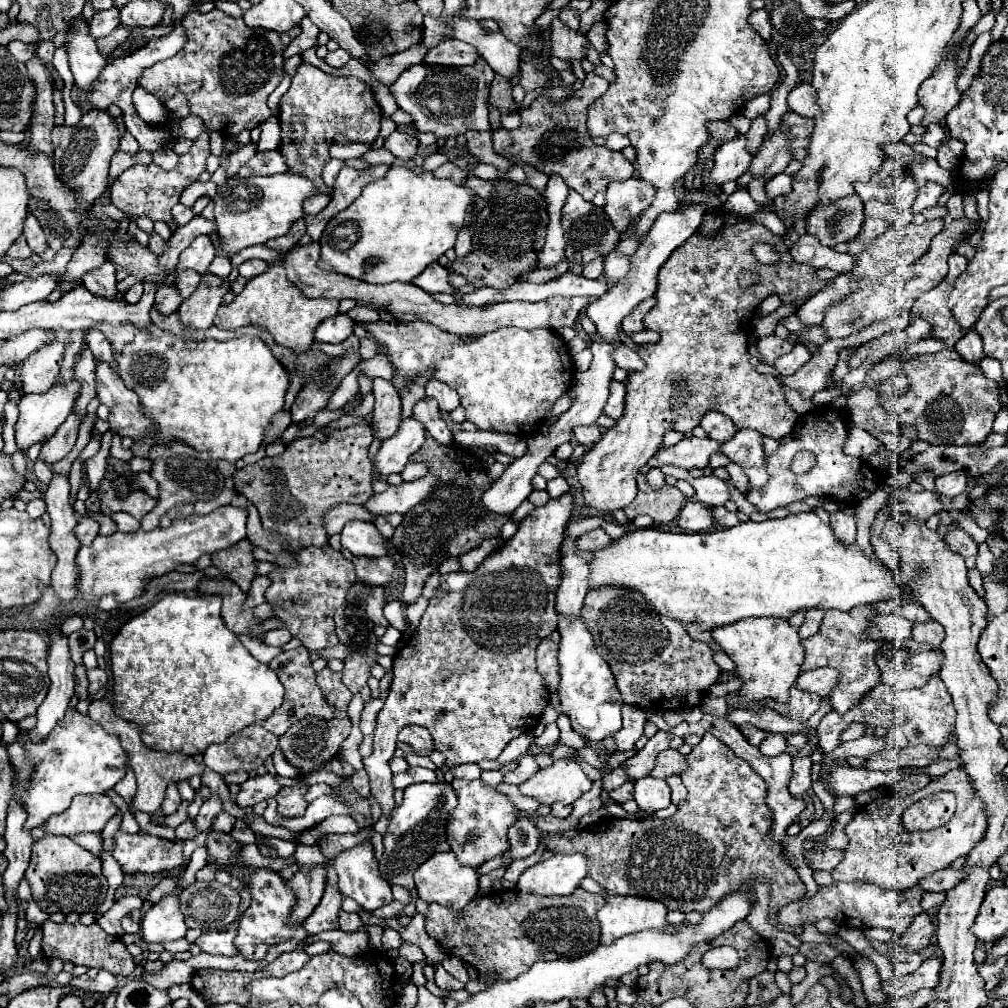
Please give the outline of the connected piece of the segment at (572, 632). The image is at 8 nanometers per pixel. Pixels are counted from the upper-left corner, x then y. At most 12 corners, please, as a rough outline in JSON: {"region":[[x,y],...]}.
{"region":[[581,616],[559,618],[557,694],[591,746],[621,730],[621,694]]}

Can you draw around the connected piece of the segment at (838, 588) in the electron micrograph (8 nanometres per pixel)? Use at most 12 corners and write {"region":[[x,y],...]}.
{"region":[[815,512],[591,554],[701,630],[889,600],[895,576]]}

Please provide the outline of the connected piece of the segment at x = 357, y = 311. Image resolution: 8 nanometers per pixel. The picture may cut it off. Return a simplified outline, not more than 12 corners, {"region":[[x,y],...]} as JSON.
{"region":[[356,305],[348,316],[356,322],[376,322],[379,313]]}

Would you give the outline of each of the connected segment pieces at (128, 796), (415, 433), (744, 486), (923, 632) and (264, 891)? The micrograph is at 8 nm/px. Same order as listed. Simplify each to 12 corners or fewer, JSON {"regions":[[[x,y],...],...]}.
{"regions":[[[130,767],[113,788],[129,805],[136,793]],[[403,420],[393,438],[381,442],[375,470],[399,474],[425,442],[423,424]],[[727,464],[729,482],[749,492],[749,478],[737,464]],[[935,620],[915,624],[917,642],[941,648],[945,638],[943,626]],[[279,872],[243,876],[251,906],[239,920],[235,946],[259,962],[271,946],[307,938],[289,926],[293,890]]]}

